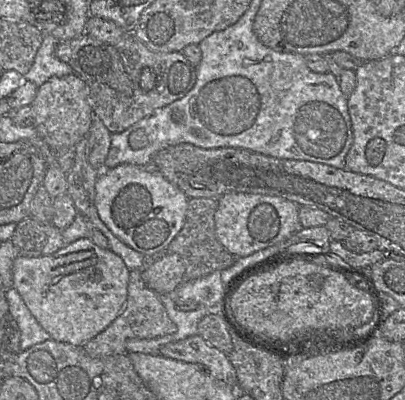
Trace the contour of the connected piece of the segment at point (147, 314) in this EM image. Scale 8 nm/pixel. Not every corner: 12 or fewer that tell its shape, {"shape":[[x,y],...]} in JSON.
{"shape":[[140,270],[123,311],[82,345],[92,358],[126,354],[131,339],[176,331]]}

